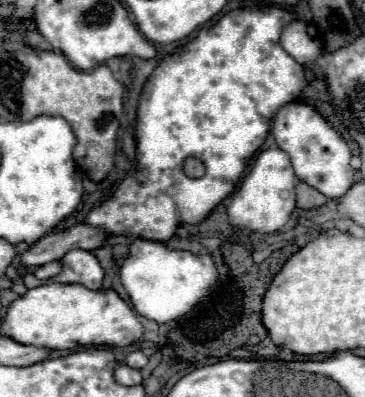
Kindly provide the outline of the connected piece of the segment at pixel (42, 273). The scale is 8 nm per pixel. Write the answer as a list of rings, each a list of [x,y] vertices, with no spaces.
[[[56,260],[56,262],[50,262],[50,264],[46,264],[46,266],[40,266],[34,274],[36,274],[38,278],[52,278],[52,276],[56,276],[60,270],[62,270],[62,264]]]

